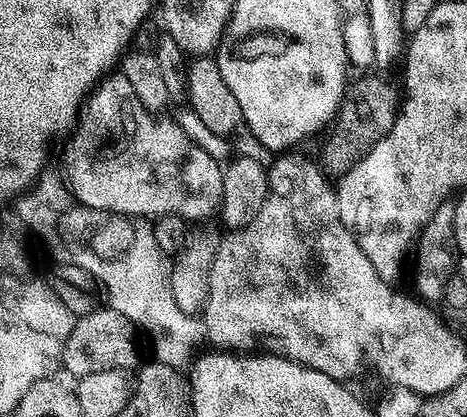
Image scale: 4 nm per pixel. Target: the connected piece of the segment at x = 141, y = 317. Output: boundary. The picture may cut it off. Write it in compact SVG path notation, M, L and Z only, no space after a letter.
M67 244L63 247L63 256L61 256L62 263L73 264L80 266L81 269L89 273L96 283L101 287L102 293L105 292L107 300L106 305L111 307L119 314L124 314L125 318L129 318L131 323L139 329L142 333L147 332L153 344L154 359L156 363L173 366L174 368L182 369L194 355L195 346L197 343L202 342L206 335L205 324L200 317L196 315L189 315L185 313L177 302L174 301L172 280L171 280L171 258L165 256L163 260L170 260L163 264L163 280L147 280L147 268L143 268L143 264L147 264L147 260L135 260L135 264L131 264L131 260L121 256L119 259L103 259L93 253L90 245L83 244Z

